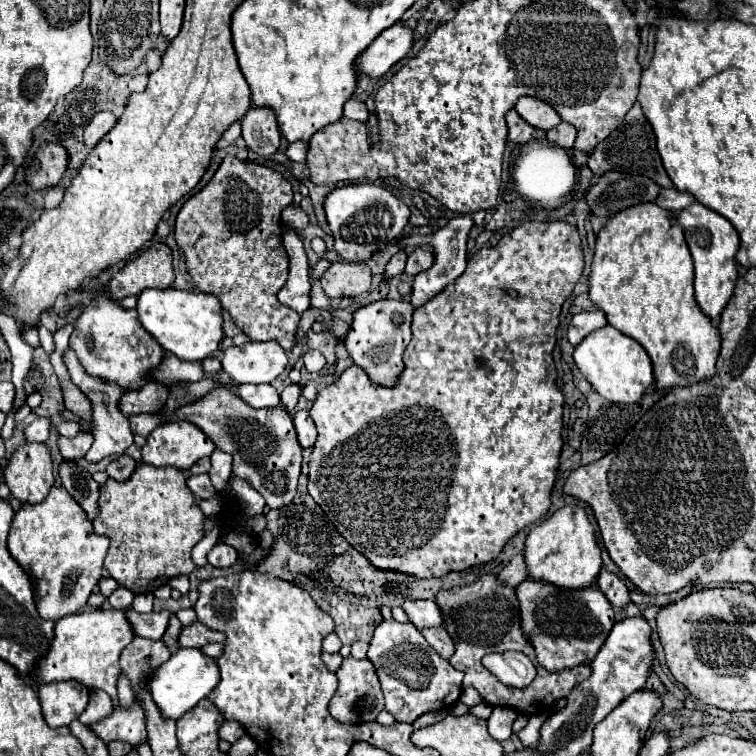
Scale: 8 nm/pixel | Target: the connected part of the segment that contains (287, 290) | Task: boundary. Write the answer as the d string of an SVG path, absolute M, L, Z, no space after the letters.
M284 226L284 248L290 256L290 268L288 268L288 280L284 288L278 292L278 300L302 314L304 310L310 308L308 258L298 234L286 226Z

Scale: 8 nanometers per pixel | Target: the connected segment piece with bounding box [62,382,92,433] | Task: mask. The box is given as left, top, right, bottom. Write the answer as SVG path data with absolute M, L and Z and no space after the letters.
M72 382L62 384L62 394L64 394L64 406L66 410L70 410L72 414L80 416L83 420L81 432L87 432L87 426L92 419L92 406L90 400L82 394L79 388L76 388Z

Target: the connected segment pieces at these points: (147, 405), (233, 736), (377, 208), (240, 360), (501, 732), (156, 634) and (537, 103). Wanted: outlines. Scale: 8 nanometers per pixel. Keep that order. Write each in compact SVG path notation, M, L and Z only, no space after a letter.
M148 382L144 384L140 390L130 390L126 392L122 398L120 398L120 412L124 416L128 414L154 414L154 412L160 412L166 404L166 398L168 398L168 386L164 384L156 384L156 382Z
M226 720L224 728L220 728L220 738L228 742L236 742L238 738L242 738L242 724L236 720Z
M354 184L336 188L324 202L328 226L334 236L334 250L344 262L366 262L386 244L402 236L410 218L410 208L392 196L386 188L374 184Z
M246 342L222 352L222 370L236 384L270 384L286 364L286 352L276 342Z
M494 706L492 716L488 718L488 732L492 738L504 742L512 736L512 724L516 720L518 712L506 706Z
M128 610L128 620L132 622L136 636L144 636L150 640L160 640L164 636L170 616L172 616L170 610L148 612L148 614L138 614L136 610Z
M522 96L514 108L528 124L540 130L550 130L562 122L562 118L558 116L558 112L552 106L548 106L542 100L530 98L530 96Z

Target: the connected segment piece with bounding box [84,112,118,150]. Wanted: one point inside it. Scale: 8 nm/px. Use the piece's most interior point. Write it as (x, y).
(103, 122)

